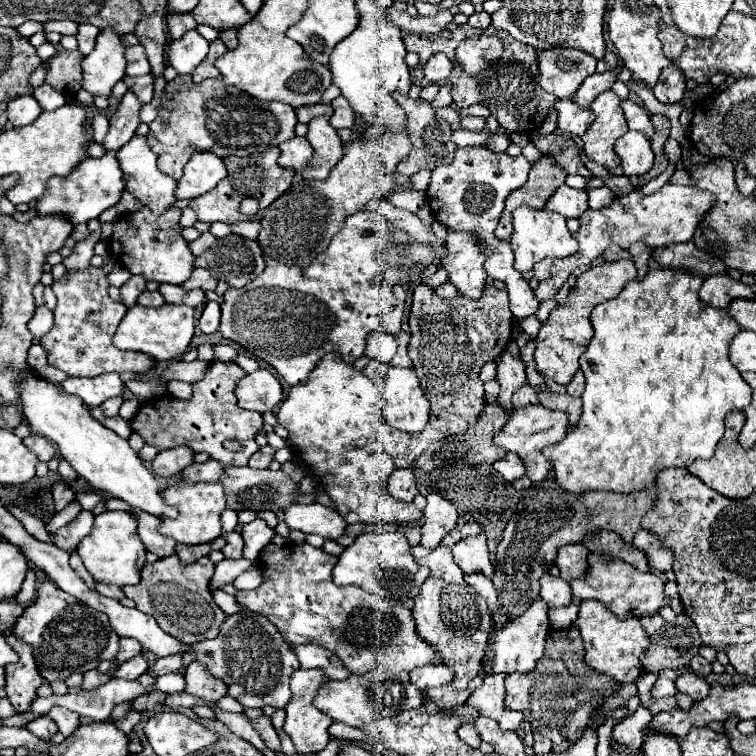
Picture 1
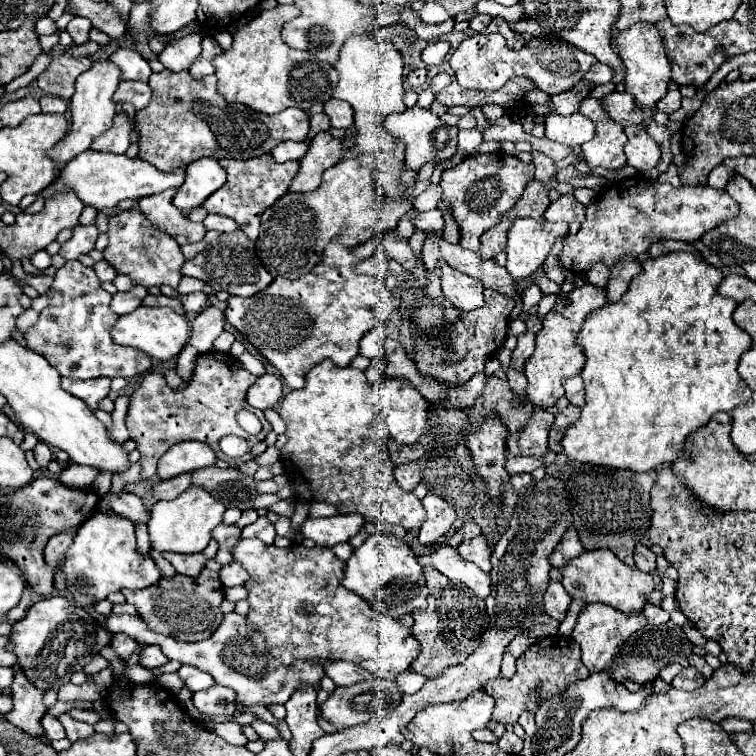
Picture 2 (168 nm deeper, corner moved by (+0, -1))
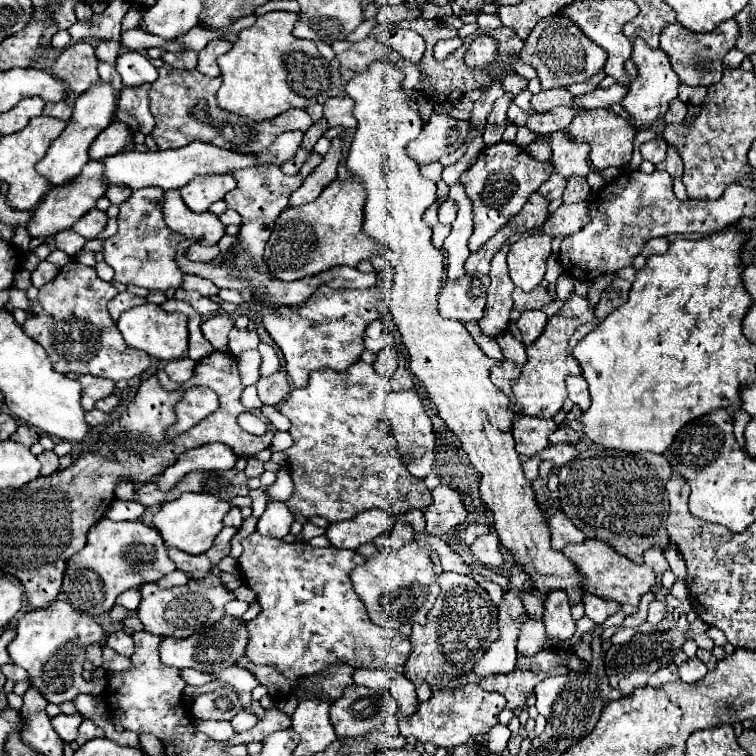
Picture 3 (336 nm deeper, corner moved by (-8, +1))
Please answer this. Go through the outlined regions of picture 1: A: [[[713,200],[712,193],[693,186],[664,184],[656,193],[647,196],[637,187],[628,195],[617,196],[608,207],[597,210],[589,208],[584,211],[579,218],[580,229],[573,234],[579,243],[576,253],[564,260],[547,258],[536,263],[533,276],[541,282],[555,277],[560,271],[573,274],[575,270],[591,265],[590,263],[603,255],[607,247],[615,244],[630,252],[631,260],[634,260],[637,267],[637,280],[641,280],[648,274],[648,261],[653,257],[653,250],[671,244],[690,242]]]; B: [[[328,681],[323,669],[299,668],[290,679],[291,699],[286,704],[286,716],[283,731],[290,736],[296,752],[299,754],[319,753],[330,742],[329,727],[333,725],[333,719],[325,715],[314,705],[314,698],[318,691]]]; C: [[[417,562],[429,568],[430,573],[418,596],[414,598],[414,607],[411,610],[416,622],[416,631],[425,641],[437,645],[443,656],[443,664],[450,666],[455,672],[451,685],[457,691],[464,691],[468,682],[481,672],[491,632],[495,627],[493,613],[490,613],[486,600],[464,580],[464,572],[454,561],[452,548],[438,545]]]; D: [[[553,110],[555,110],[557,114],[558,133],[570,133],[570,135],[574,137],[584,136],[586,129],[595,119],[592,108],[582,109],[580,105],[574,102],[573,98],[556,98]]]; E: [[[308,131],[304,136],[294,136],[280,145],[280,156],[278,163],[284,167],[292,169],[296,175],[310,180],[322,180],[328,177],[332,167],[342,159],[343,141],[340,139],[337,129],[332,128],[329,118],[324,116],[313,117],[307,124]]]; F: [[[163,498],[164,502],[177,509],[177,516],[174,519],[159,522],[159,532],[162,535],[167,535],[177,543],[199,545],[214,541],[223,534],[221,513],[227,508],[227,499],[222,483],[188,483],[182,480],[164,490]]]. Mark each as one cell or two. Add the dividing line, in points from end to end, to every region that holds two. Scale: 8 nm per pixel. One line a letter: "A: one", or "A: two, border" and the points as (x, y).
A: two, border (626, 249), (631, 244), (641, 241), (652, 250)
B: one
C: one
D: one
E: two, border (305, 137), (311, 147), (312, 156), (309, 161), (309, 167), (302, 175)
F: one

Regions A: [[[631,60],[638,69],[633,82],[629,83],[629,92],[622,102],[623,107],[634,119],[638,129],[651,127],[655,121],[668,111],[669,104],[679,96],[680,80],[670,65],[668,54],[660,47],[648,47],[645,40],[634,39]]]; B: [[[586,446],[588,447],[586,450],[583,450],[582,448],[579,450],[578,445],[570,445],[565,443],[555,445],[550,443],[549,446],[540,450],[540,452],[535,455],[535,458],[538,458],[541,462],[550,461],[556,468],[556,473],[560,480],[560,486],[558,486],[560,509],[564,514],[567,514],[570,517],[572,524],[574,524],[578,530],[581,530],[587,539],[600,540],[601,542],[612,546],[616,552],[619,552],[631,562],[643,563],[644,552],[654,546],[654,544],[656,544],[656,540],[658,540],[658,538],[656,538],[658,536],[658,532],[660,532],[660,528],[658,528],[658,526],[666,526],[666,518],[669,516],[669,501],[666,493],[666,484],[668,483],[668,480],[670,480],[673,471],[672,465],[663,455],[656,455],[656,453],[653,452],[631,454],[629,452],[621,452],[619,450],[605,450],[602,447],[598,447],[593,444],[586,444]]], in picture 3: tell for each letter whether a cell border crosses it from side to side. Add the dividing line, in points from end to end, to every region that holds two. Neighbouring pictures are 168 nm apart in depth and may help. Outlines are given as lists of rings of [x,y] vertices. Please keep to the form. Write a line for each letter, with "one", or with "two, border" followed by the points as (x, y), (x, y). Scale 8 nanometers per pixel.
A: one
B: two, border (579, 450), (573, 458), (556, 470)

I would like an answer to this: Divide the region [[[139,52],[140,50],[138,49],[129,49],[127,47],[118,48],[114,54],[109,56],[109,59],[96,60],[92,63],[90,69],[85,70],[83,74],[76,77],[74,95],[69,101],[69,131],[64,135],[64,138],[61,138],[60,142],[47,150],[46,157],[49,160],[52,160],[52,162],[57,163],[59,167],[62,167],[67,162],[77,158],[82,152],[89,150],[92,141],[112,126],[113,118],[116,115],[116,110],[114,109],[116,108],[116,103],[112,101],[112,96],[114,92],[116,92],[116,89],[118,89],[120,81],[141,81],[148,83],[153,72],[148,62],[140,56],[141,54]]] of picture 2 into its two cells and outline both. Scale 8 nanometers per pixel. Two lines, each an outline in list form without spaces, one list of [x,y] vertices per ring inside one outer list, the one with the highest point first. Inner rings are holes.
[[[118,48],[114,54],[109,56],[109,60],[115,63],[120,69],[120,81],[141,81],[148,83],[152,70],[148,62],[140,56],[140,50]]]
[[[109,59],[96,60],[92,63],[92,67],[85,70],[83,74],[76,77],[74,95],[69,101],[69,131],[61,138],[60,142],[56,143],[52,148],[47,150],[46,157],[52,162],[57,163],[59,167],[62,167],[72,159],[77,158],[82,152],[89,150],[92,141],[98,138],[100,134],[104,133],[110,126],[112,126],[113,118],[116,115],[116,103],[112,101],[112,96],[118,86],[120,85],[120,69],[115,66]]]

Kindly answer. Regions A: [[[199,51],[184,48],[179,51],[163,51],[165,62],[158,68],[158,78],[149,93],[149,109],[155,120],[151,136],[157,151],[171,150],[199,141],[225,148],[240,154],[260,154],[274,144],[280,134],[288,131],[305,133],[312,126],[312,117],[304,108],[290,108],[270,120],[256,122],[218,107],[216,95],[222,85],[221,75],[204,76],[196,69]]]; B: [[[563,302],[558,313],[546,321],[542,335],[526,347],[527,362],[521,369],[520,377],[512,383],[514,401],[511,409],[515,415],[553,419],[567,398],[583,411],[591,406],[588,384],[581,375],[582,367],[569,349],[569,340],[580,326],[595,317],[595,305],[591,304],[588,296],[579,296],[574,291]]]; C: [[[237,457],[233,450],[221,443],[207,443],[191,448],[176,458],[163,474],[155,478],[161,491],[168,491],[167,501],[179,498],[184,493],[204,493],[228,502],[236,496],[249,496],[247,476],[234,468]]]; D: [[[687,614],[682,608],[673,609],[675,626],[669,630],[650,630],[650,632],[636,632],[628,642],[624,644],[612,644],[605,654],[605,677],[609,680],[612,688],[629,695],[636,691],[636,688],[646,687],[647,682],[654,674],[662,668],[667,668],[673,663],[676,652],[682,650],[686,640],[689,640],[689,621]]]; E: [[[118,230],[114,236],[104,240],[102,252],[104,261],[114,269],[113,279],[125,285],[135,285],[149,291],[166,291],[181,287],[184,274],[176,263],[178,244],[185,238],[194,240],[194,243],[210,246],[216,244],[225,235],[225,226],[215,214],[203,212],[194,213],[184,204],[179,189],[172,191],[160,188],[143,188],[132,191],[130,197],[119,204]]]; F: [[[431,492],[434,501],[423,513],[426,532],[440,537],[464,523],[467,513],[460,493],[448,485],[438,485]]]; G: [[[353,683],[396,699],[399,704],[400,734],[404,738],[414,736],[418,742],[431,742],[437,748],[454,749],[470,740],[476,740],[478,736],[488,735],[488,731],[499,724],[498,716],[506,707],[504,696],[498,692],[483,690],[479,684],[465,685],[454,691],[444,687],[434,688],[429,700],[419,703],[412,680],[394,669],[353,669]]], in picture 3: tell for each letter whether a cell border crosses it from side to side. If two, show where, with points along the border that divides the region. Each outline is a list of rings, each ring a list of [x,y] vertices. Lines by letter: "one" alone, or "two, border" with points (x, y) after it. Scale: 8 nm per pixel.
A: two, border (164, 63), (182, 69), (195, 69)
B: two, border (580, 375), (571, 375), (565, 381), (568, 397)
C: two, border (233, 469), (196, 470), (186, 473), (168, 491)
D: one
E: two, border (164, 190), (161, 208), (163, 222), (168, 228), (185, 237)
F: one
G: two, border (419, 703), (413, 715), (400, 716)

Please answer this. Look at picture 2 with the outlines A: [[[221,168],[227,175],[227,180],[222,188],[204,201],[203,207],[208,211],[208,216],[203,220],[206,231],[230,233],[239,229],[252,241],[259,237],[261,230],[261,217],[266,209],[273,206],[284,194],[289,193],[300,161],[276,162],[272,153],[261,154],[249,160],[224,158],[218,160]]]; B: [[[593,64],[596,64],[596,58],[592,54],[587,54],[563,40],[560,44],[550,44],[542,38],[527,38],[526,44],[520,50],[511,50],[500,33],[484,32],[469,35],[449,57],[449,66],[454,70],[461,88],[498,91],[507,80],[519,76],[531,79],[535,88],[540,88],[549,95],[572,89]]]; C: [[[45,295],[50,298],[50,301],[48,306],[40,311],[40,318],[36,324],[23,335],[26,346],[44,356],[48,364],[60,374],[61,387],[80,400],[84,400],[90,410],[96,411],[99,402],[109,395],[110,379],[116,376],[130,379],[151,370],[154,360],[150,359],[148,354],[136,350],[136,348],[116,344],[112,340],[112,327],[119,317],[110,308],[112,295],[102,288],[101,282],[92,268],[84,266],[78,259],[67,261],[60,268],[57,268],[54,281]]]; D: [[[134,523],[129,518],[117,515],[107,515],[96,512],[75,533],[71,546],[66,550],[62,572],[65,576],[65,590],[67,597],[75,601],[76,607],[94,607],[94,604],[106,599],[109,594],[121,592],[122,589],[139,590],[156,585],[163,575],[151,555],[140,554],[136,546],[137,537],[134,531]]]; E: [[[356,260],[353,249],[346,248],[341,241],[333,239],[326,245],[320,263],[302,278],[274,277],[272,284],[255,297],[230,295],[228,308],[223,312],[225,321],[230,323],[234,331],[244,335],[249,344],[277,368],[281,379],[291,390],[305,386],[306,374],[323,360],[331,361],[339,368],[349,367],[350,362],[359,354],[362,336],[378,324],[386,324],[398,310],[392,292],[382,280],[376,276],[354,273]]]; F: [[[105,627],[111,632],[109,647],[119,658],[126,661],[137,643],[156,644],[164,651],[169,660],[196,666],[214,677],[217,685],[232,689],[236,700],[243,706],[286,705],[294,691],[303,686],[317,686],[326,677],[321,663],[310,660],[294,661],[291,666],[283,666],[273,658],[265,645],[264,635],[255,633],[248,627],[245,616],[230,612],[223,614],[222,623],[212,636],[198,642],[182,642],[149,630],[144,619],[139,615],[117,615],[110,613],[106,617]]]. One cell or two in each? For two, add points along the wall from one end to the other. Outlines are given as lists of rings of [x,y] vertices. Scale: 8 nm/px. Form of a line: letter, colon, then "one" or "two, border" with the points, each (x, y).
A: two, border (209, 213), (225, 215), (239, 228)
B: one
C: two, border (61, 377), (88, 379), (106, 376), (109, 379)
D: one
E: one
F: two, border (112, 635), (116, 632), (127, 634), (136, 643)

